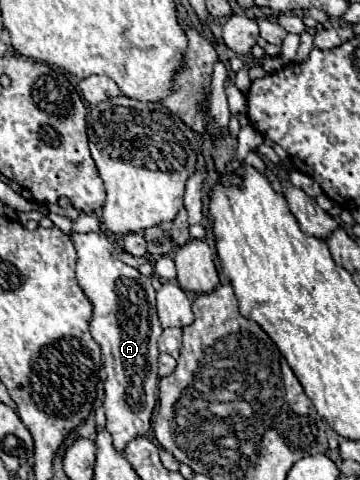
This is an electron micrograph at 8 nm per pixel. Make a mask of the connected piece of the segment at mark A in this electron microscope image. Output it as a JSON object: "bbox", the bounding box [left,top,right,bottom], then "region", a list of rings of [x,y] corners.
{"bbox":[71,232,161,452],"region":[[[103,232],[71,234],[71,242],[77,250],[77,282],[93,304],[91,334],[103,350],[103,368],[107,374],[105,400],[103,400],[105,416],[107,416],[107,432],[113,438],[115,450],[123,452],[133,438],[145,436],[149,432],[151,414],[155,408],[155,390],[159,386],[157,338],[161,336],[161,324],[155,310],[155,290],[147,276],[143,276],[137,268],[131,268],[119,260],[115,246],[107,240]]]}

